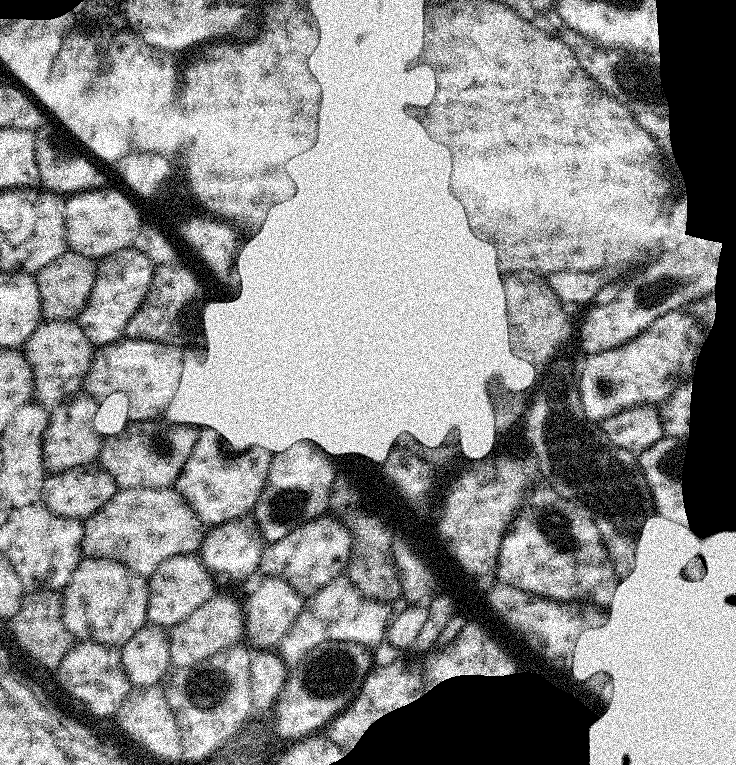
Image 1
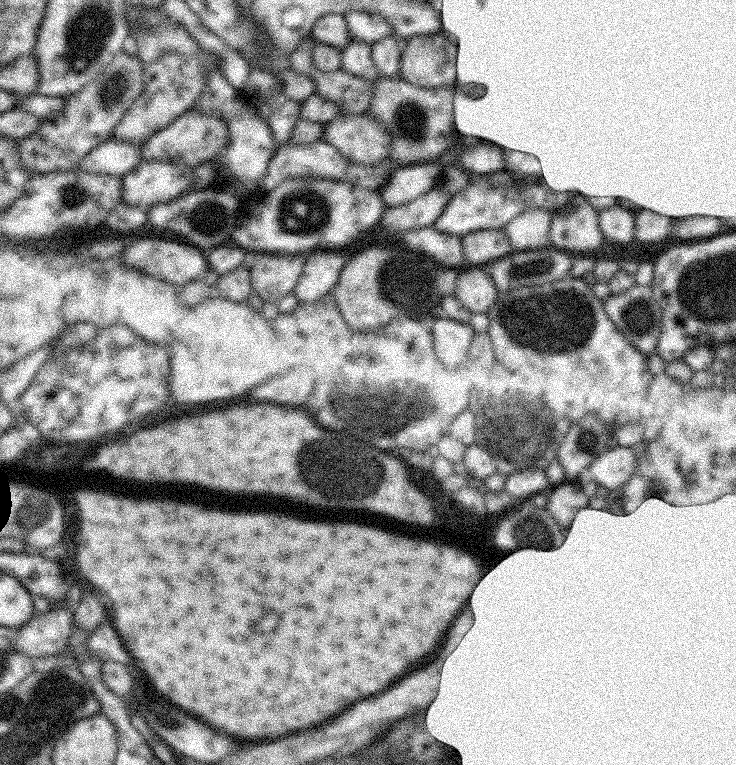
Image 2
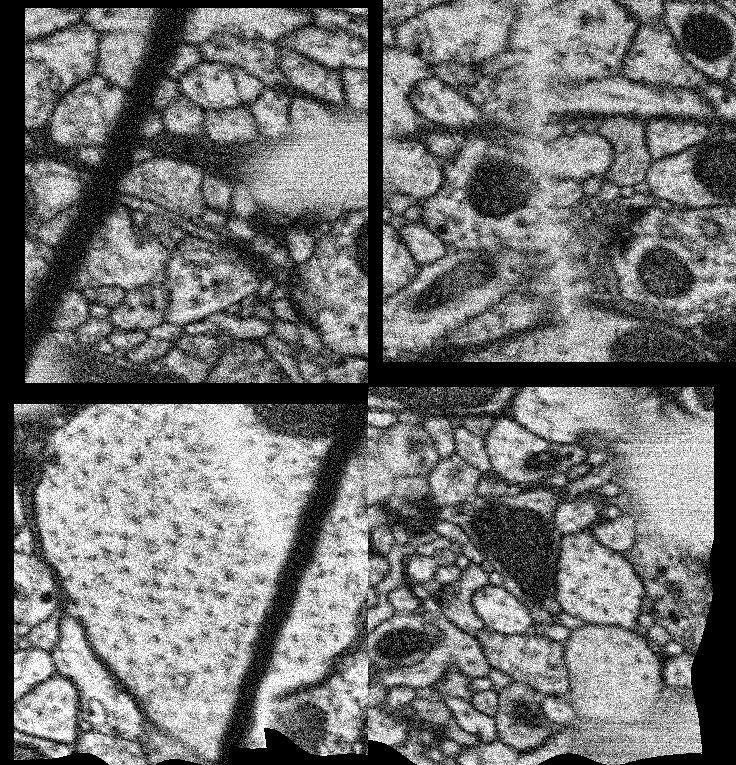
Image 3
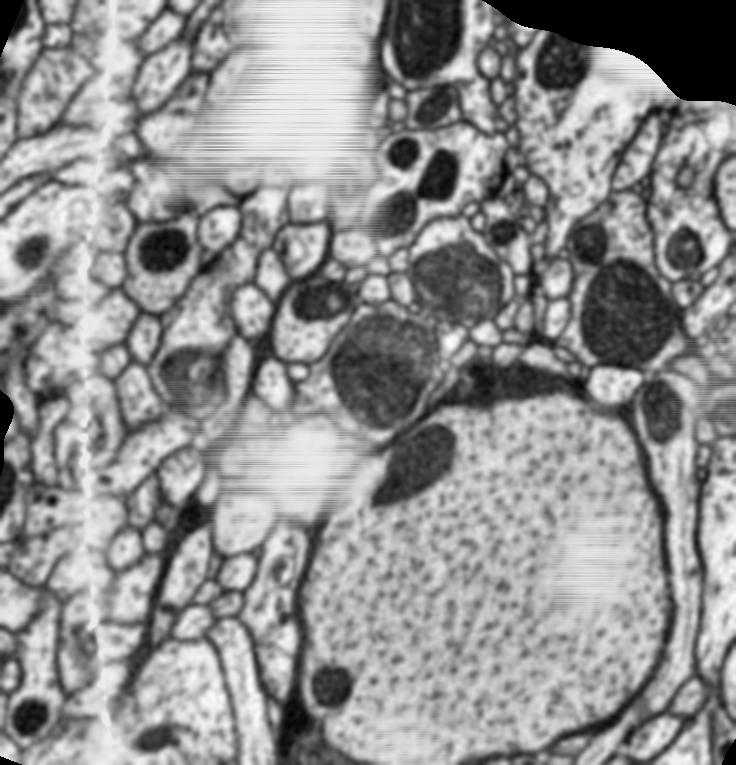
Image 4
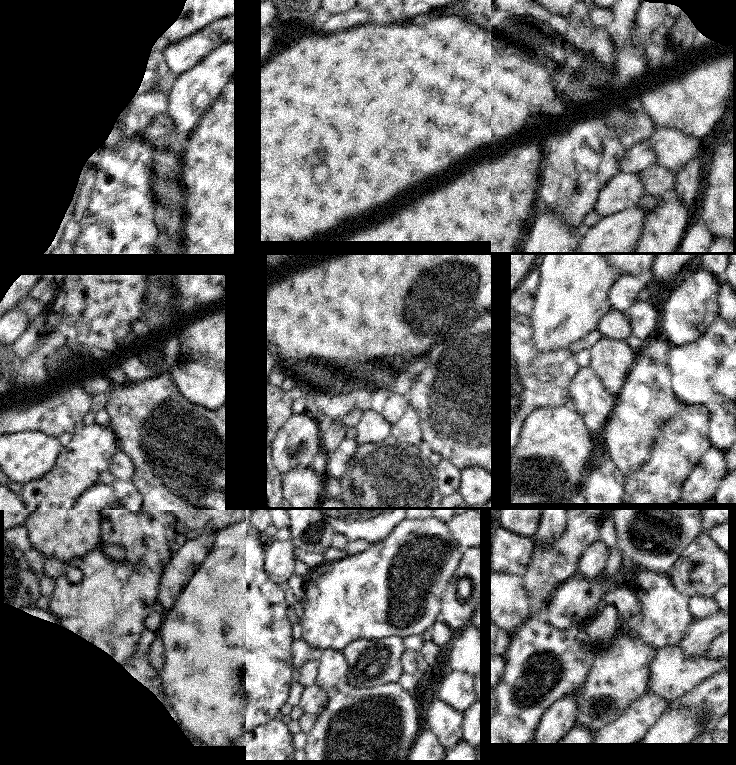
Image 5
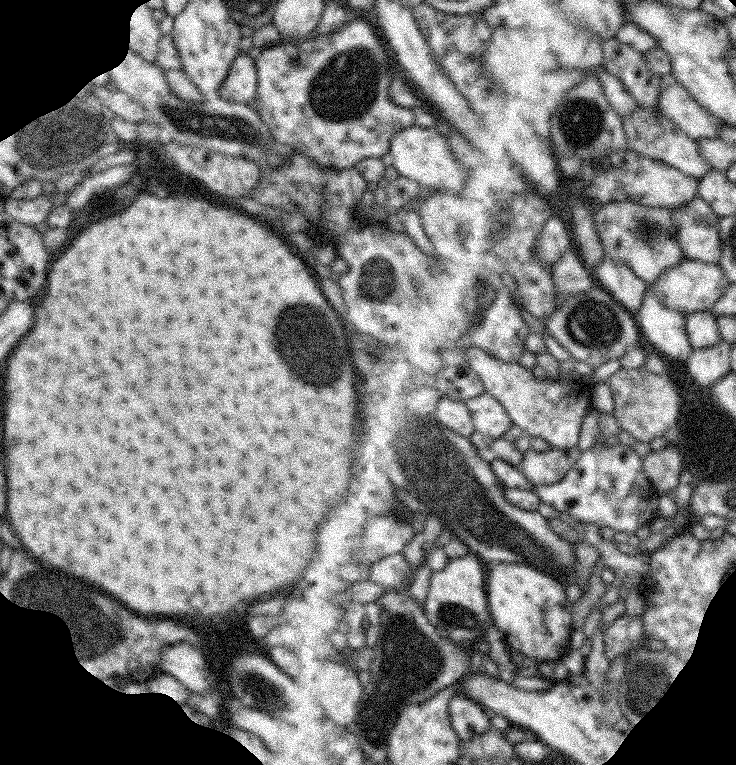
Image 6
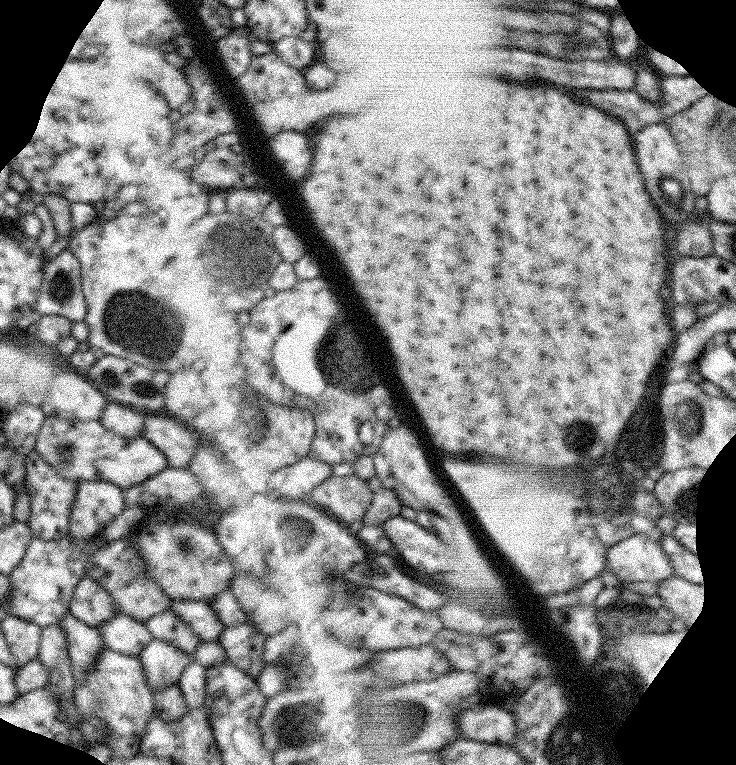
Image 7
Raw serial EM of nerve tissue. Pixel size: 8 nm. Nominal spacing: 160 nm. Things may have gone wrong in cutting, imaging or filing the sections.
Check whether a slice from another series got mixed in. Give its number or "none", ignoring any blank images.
1

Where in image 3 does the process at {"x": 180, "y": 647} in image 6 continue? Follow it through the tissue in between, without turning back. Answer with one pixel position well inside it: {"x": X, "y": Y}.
{"x": 460, "y": 650}

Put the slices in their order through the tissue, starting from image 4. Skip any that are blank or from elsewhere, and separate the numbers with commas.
4, 5, 2, 7, 3, 6

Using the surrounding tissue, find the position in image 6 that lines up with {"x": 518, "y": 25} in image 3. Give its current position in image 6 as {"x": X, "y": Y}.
{"x": 469, "y": 1}

